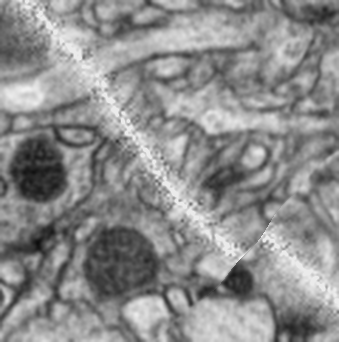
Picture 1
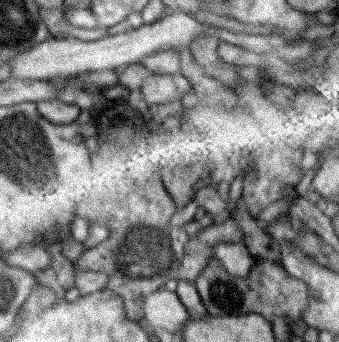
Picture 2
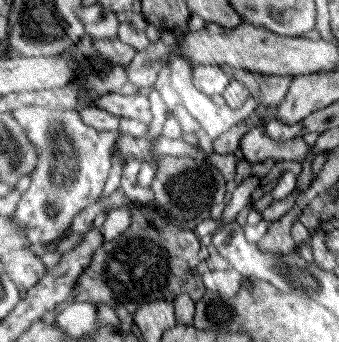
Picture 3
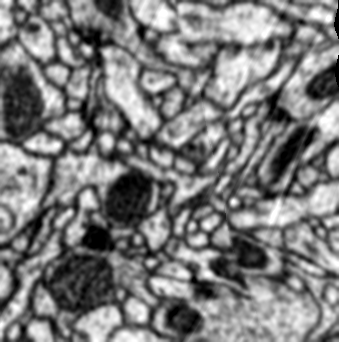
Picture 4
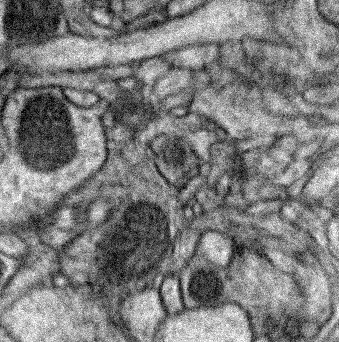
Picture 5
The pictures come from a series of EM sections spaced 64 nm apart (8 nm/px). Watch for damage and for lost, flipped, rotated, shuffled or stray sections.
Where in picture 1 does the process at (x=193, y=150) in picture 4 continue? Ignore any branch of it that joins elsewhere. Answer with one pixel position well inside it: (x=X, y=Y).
(x=261, y=100)

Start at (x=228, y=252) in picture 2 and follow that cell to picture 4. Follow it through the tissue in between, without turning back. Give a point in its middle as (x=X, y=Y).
(x=164, y=287)

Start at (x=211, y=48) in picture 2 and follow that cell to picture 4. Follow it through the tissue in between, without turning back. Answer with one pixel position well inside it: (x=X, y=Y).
(x=173, y=101)

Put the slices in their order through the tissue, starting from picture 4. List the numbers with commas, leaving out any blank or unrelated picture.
4, 3, 1, 5, 2

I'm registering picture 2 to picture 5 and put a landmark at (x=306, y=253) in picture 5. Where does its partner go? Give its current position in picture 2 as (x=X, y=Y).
(x=317, y=254)

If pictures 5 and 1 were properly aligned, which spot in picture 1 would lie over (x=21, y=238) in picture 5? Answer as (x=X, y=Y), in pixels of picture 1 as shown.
(x=24, y=264)

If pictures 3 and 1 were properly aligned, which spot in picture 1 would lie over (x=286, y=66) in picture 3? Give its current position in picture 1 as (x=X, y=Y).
(x=247, y=40)

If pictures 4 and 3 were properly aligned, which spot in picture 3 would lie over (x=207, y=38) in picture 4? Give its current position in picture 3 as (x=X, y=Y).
(x=278, y=70)

